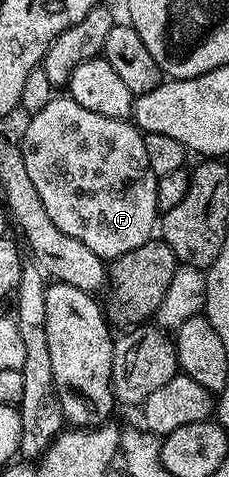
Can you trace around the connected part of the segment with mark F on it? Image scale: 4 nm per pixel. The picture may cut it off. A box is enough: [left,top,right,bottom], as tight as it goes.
[18,97,158,261]

